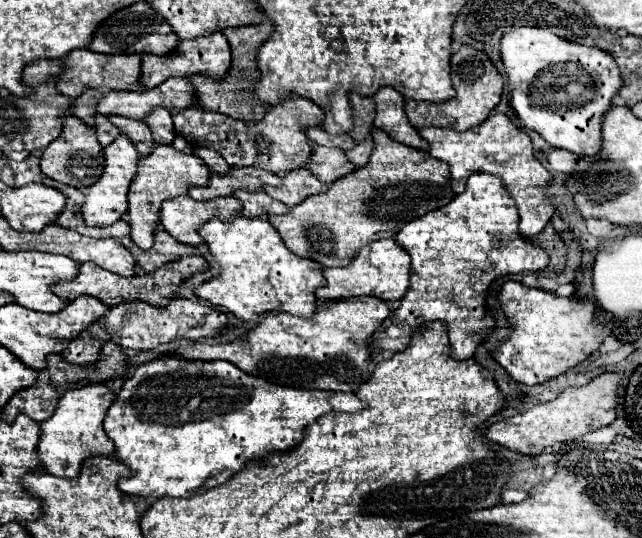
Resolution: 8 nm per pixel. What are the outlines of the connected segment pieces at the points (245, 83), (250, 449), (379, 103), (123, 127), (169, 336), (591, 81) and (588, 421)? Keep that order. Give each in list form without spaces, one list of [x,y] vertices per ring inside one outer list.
[[[260,22],[254,26],[236,26],[236,28],[224,28],[222,34],[230,42],[232,48],[232,66],[226,72],[224,78],[210,78],[202,74],[192,74],[188,76],[190,84],[194,86],[196,92],[196,106],[210,110],[210,112],[222,112],[226,116],[232,116],[236,120],[260,120],[264,118],[266,104],[262,104],[254,94],[254,82],[260,78],[260,72],[256,68],[256,48],[270,36],[272,32],[272,22]]]
[[[176,356],[156,358],[136,368],[104,420],[104,432],[114,442],[114,458],[128,466],[130,476],[118,480],[120,492],[144,498],[190,498],[234,476],[248,460],[260,460],[264,452],[284,452],[302,440],[304,426],[328,412],[358,412],[366,408],[352,392],[296,390],[250,376],[230,362],[192,362]]]
[[[384,86],[372,96],[372,100],[376,104],[376,118],[374,118],[376,128],[384,130],[396,142],[402,142],[406,146],[412,146],[418,150],[428,148],[428,142],[418,136],[418,132],[410,126],[408,118],[402,112],[402,106],[404,106],[402,94],[398,94],[390,86]]]
[[[108,116],[108,120],[116,124],[116,128],[120,128],[120,134],[128,136],[132,142],[152,142],[150,128],[144,122],[126,116]]]
[[[172,298],[172,302],[168,302],[164,308],[152,306],[148,302],[130,300],[118,306],[108,306],[106,314],[100,320],[92,322],[84,332],[80,332],[78,338],[70,340],[70,344],[60,352],[60,356],[64,356],[64,360],[72,364],[90,364],[98,358],[102,344],[108,340],[132,350],[152,350],[162,342],[210,338],[214,336],[216,330],[222,330],[224,326],[226,326],[226,314],[214,310],[212,306],[192,302],[188,298]]]
[[[522,26],[502,36],[500,60],[504,64],[504,74],[510,88],[510,106],[524,128],[538,132],[550,146],[574,152],[578,156],[594,156],[600,150],[602,114],[610,108],[612,98],[622,86],[620,70],[608,52],[558,38],[548,28]]]
[[[602,372],[596,378],[592,378],[586,386],[564,388],[554,400],[536,404],[526,412],[518,412],[510,418],[492,424],[484,436],[520,454],[538,454],[556,442],[566,444],[570,440],[580,440],[586,432],[592,432],[600,426],[608,426],[612,420],[616,420],[616,388],[618,374]]]

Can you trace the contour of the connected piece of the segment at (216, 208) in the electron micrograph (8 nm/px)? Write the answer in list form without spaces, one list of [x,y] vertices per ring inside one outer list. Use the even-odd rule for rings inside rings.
[[[178,196],[164,200],[160,206],[160,224],[164,230],[182,244],[198,246],[202,242],[198,228],[212,216],[228,220],[240,214],[242,204],[234,196],[218,196],[216,200],[192,200],[190,196]]]

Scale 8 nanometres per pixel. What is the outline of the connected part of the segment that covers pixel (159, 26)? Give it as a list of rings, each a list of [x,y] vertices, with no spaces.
[[[136,2],[126,8],[116,10],[112,16],[108,16],[94,32],[88,48],[92,52],[104,52],[104,54],[168,54],[176,48],[178,36],[172,32],[172,28],[164,22],[164,18],[150,8],[148,2]]]

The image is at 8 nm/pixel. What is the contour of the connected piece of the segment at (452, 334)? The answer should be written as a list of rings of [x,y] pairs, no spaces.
[[[484,172],[472,174],[466,190],[452,198],[452,202],[414,218],[394,236],[412,258],[410,286],[388,324],[370,338],[374,350],[404,350],[408,346],[408,332],[426,320],[440,320],[448,330],[452,358],[468,360],[480,344],[482,334],[494,326],[488,324],[484,312],[488,284],[502,274],[538,272],[546,268],[548,254],[518,234],[516,204],[500,182]]]

